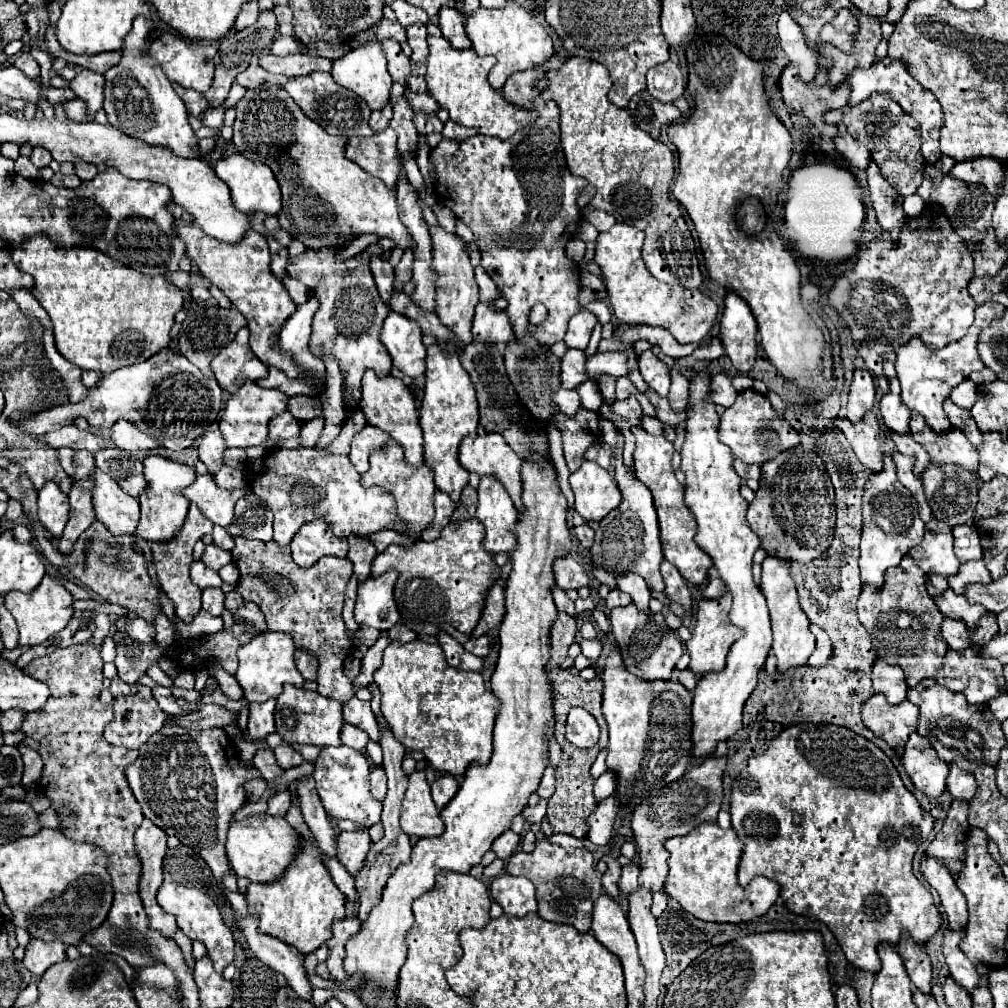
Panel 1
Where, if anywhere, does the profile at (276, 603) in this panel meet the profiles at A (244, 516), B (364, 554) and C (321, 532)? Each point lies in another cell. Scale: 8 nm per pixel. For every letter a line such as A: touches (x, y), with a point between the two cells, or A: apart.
A: touches (252, 538)
B: touches (351, 564)
C: touches (315, 562)

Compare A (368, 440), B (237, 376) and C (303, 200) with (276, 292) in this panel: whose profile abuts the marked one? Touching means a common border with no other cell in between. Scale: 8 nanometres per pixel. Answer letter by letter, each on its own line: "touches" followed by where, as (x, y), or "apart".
A: apart
B: touches (251, 348)
C: apart

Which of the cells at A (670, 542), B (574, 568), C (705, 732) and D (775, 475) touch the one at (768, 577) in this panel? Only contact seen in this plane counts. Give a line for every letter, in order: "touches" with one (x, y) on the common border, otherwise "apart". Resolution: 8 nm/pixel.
A: apart
B: apart
C: touches (769, 616)
D: touches (778, 558)

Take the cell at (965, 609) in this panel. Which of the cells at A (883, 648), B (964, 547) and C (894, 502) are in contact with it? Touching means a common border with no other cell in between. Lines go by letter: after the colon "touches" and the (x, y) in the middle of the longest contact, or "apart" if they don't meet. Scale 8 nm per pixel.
A: touches (938, 608)
B: apart
C: apart

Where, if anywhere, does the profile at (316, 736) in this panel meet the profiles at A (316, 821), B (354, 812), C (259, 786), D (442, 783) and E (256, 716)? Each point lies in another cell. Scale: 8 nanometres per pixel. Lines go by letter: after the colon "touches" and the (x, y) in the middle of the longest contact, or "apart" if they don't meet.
A: apart
B: touches (330, 745)
C: apart
D: apart
E: touches (273, 715)

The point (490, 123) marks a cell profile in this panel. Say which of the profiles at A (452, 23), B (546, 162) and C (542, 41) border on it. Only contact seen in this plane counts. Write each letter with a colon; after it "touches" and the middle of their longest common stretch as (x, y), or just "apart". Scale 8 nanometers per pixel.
A: touches (452, 46)
B: touches (512, 135)
C: touches (490, 69)

